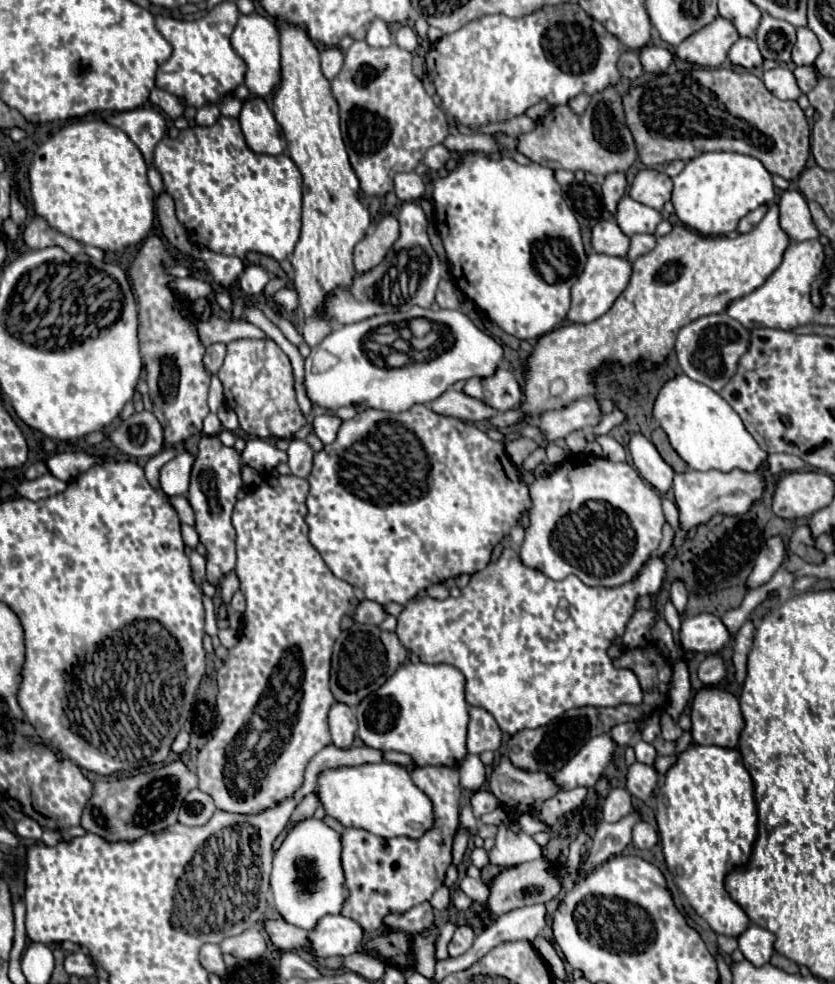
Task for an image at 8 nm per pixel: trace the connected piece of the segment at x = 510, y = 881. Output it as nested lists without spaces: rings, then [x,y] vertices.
[[[539,858],[533,862],[519,864],[517,868],[503,870],[489,888],[491,888],[491,896],[489,896],[487,912],[493,912],[493,916],[501,916],[515,908],[523,908],[523,906],[531,906],[531,904],[539,904],[539,902],[543,904],[543,902],[555,898],[561,890],[561,878],[557,878],[557,872],[551,864],[547,864],[543,858]]]

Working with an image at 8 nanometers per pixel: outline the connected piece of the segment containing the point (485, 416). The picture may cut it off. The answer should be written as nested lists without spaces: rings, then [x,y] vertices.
[[[449,388],[439,398],[435,398],[429,404],[429,408],[435,414],[451,416],[451,418],[457,418],[457,420],[463,420],[463,422],[481,422],[481,420],[489,420],[497,414],[487,404],[483,404],[483,402],[463,394],[463,392],[455,392],[453,388]]]

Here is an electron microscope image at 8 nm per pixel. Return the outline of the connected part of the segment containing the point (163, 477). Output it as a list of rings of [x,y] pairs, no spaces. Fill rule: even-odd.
[[[189,452],[177,454],[173,460],[169,460],[161,472],[159,472],[159,480],[161,480],[161,490],[167,496],[181,496],[187,492],[187,484],[189,484],[189,474],[191,474],[191,464],[193,464],[195,456]]]

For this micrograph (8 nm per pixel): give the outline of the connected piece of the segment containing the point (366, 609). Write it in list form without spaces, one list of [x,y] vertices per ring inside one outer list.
[[[363,600],[357,606],[357,610],[353,612],[353,618],[355,618],[355,622],[361,622],[361,624],[381,624],[387,618],[387,612],[385,612],[383,604]]]

